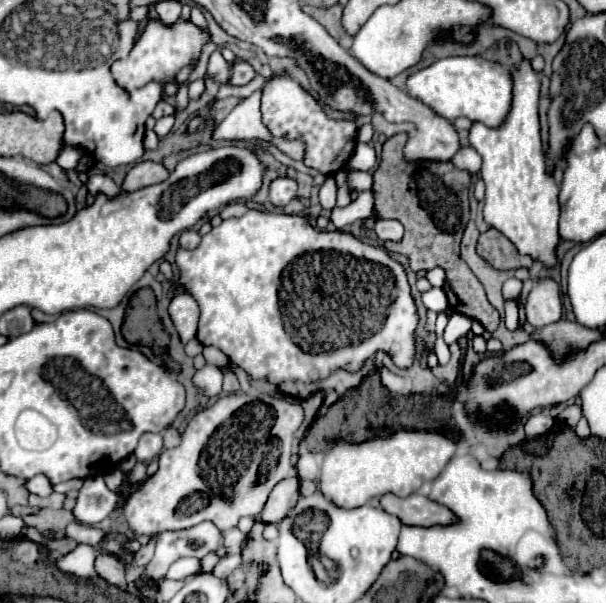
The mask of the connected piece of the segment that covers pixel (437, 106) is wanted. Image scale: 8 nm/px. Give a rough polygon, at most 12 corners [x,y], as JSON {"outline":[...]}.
{"outline":[[482,57],[412,73],[408,93],[444,119],[500,125],[512,75]]}

